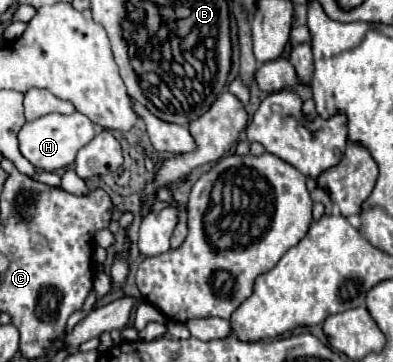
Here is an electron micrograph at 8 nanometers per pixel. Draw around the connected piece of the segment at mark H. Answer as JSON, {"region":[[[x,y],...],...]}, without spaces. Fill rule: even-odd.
{"region":[[[80,112],[74,114],[46,114],[34,122],[26,122],[22,130],[18,132],[20,140],[20,150],[22,154],[38,168],[38,170],[48,170],[56,172],[60,168],[66,168],[74,162],[76,152],[86,146],[94,138],[94,124],[90,118],[86,118]]]}

